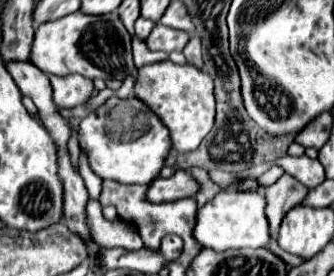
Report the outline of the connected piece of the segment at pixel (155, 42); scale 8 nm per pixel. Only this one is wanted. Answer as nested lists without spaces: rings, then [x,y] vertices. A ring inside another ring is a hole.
[[[157,24],[151,34],[145,38],[149,50],[163,50],[163,52],[173,52],[173,50],[183,50],[183,46],[189,42],[189,34]]]

